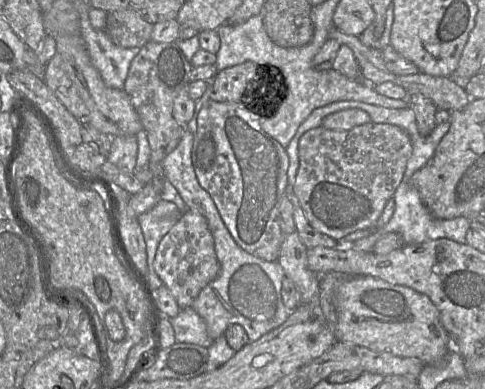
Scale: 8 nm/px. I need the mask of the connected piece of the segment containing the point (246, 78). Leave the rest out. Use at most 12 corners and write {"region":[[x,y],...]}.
{"region":[[246,61],[218,71],[210,100],[248,104],[260,66]]}

